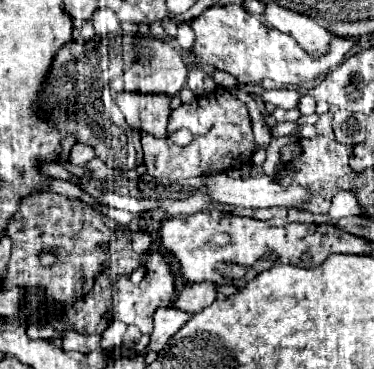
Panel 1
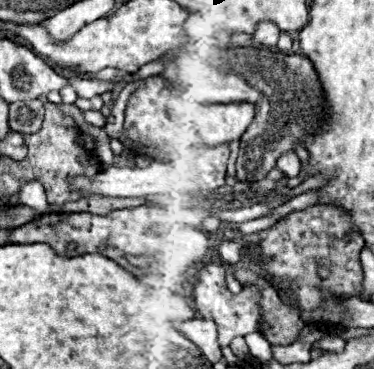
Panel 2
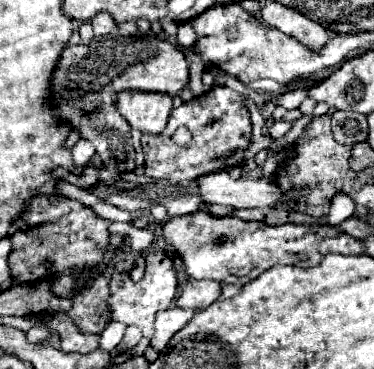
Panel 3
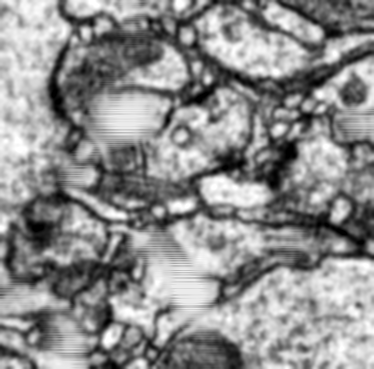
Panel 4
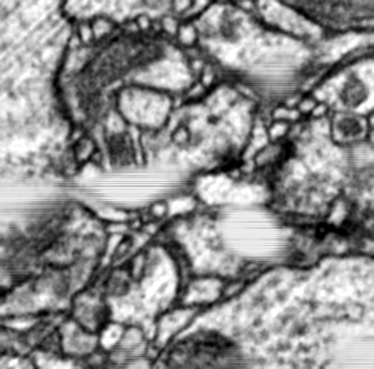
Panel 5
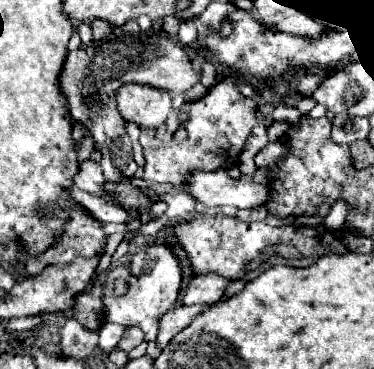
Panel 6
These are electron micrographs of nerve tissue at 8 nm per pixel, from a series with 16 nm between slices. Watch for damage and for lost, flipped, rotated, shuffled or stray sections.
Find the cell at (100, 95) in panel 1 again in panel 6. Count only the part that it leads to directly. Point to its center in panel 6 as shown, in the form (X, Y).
(91, 76)

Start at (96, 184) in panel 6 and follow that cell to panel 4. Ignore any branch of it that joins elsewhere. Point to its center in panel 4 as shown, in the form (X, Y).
(89, 177)

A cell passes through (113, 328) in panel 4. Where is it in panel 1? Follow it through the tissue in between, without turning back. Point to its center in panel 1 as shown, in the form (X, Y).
(112, 339)

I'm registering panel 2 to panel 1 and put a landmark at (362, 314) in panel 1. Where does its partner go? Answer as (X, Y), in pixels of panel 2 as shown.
(13, 303)

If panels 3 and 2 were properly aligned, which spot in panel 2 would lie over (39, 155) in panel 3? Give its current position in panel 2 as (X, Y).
(332, 166)

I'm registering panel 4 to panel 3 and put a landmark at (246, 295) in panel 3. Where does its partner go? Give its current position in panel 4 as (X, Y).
(246, 295)

